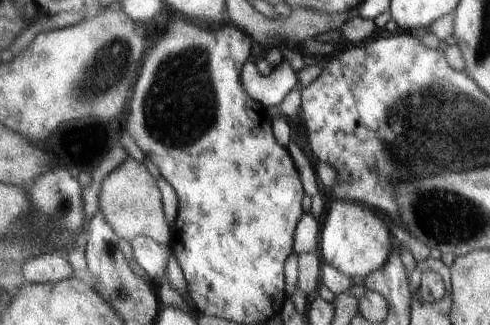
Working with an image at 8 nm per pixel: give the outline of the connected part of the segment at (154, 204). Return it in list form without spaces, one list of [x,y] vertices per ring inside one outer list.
[[[131,156],[121,167],[113,171],[104,181],[100,204],[120,238],[131,243],[139,236],[150,237],[163,244],[168,250],[171,249],[174,235],[165,215],[163,193],[157,178],[144,163],[139,163]]]

